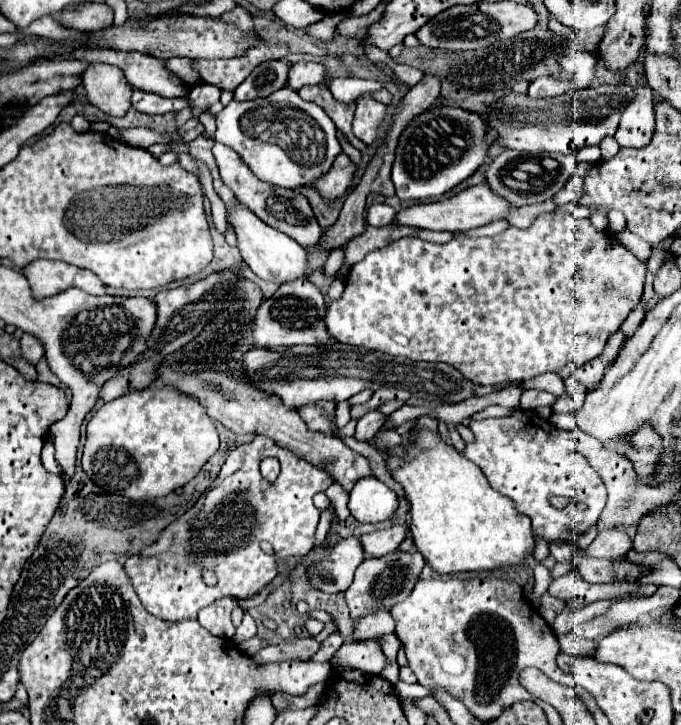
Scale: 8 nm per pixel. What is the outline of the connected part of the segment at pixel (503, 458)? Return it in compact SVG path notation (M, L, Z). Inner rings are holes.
M517 409L509 417L501 419L485 419L485 421L471 421L469 429L473 431L475 439L473 443L465 443L463 455L473 461L481 471L485 473L489 485L499 491L501 495L509 497L515 505L515 509L523 515L527 515L533 523L533 537L545 539L547 543L555 541L567 541L577 543L579 535L585 533L589 527L597 523L607 501L607 491L597 472L589 465L585 455L575 451L575 441L571 439L569 431L563 431L555 427L549 419L539 417L531 409ZM551 495L563 495L567 497L565 509L555 509L549 505Z

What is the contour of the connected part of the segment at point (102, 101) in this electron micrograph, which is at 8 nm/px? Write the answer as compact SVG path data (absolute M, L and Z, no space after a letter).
M91 63L83 73L87 99L109 117L123 117L131 109L131 85L123 71L103 63Z

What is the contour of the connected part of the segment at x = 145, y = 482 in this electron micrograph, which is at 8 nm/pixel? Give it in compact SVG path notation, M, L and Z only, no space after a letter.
M147 387L105 403L87 423L83 471L95 485L129 499L153 499L189 483L219 449L219 435L205 407L175 389Z

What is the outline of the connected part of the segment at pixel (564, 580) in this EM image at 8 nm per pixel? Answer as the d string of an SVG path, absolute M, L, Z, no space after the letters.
M571 571L559 579L555 579L549 589L547 589L553 597L559 597L561 601L581 601L585 597L585 591L581 589L581 575L577 571Z

